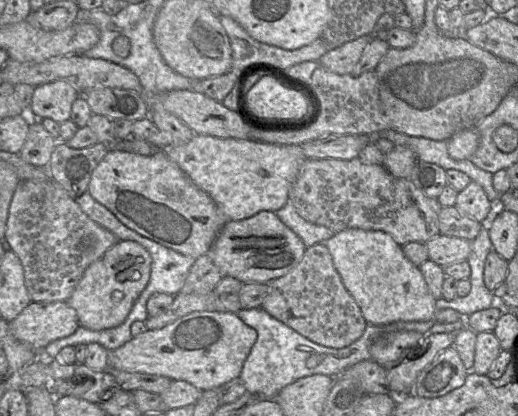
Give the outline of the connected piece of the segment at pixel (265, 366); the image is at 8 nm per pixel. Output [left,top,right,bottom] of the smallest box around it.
[238,308,436,399]

